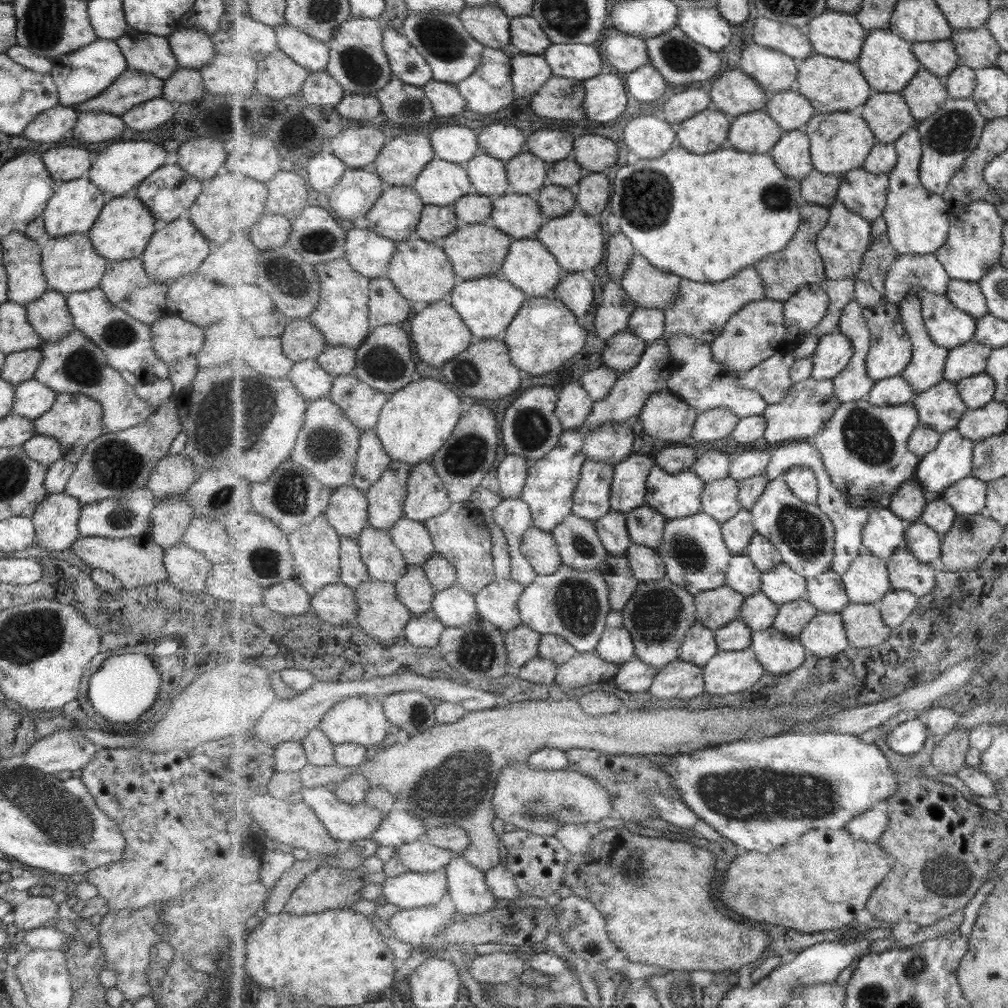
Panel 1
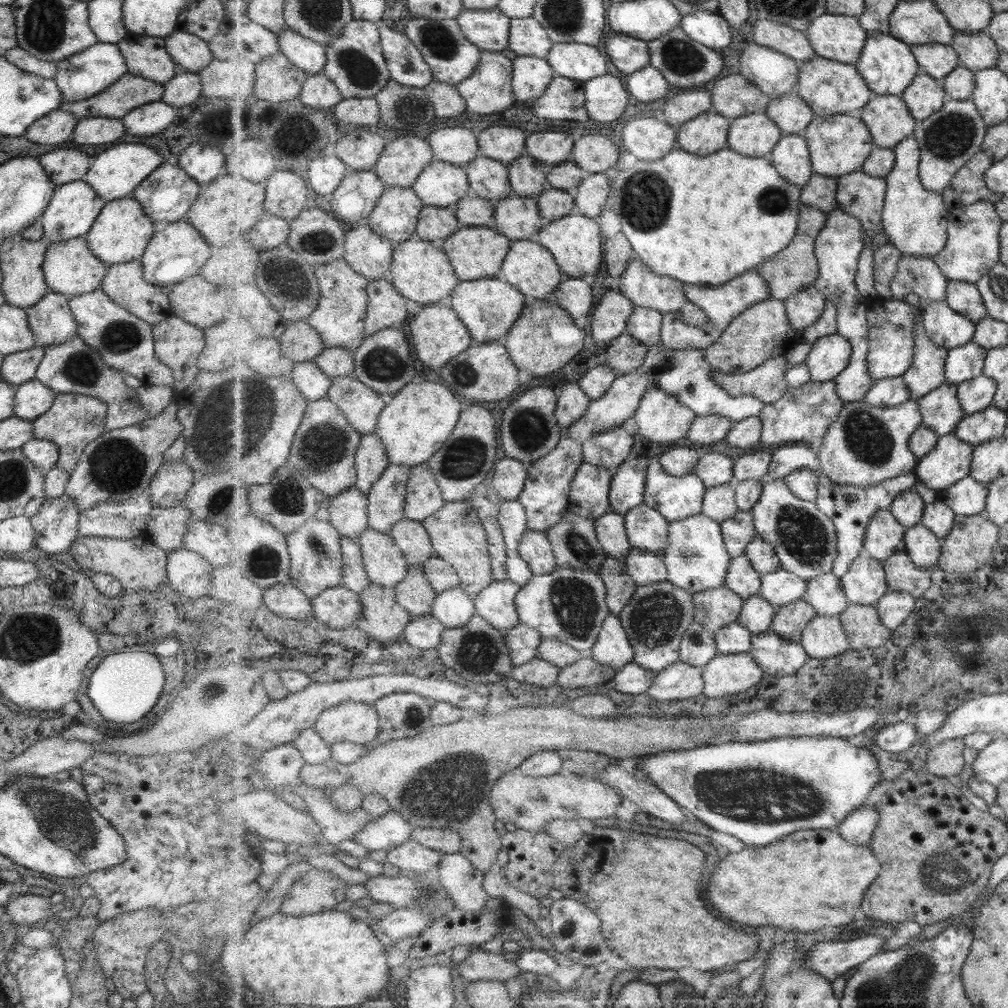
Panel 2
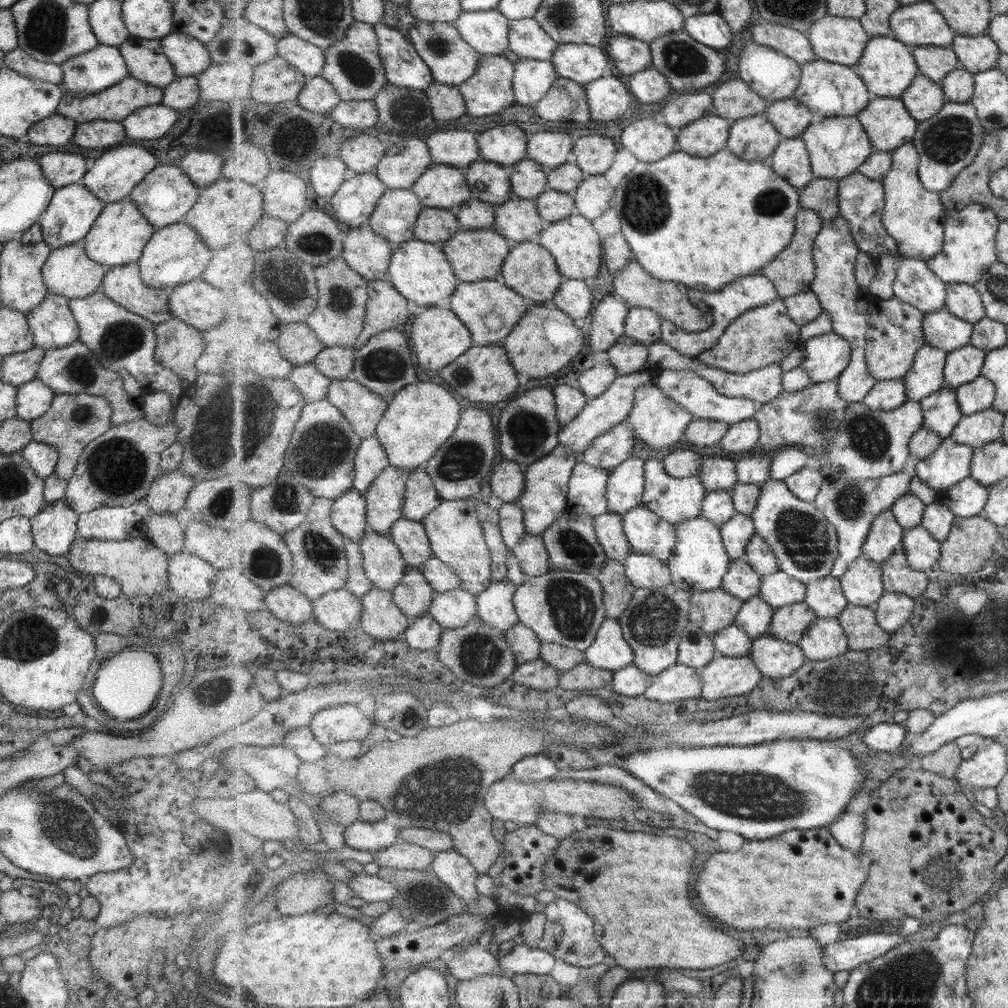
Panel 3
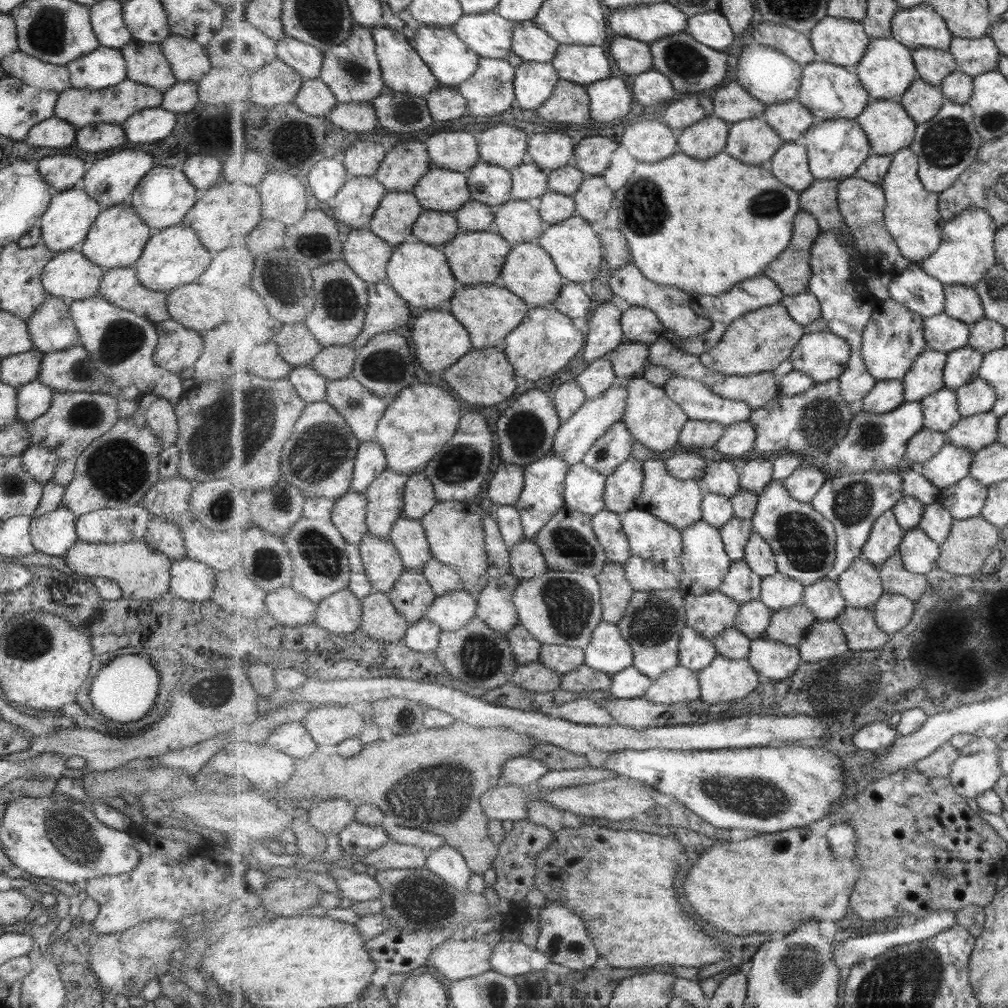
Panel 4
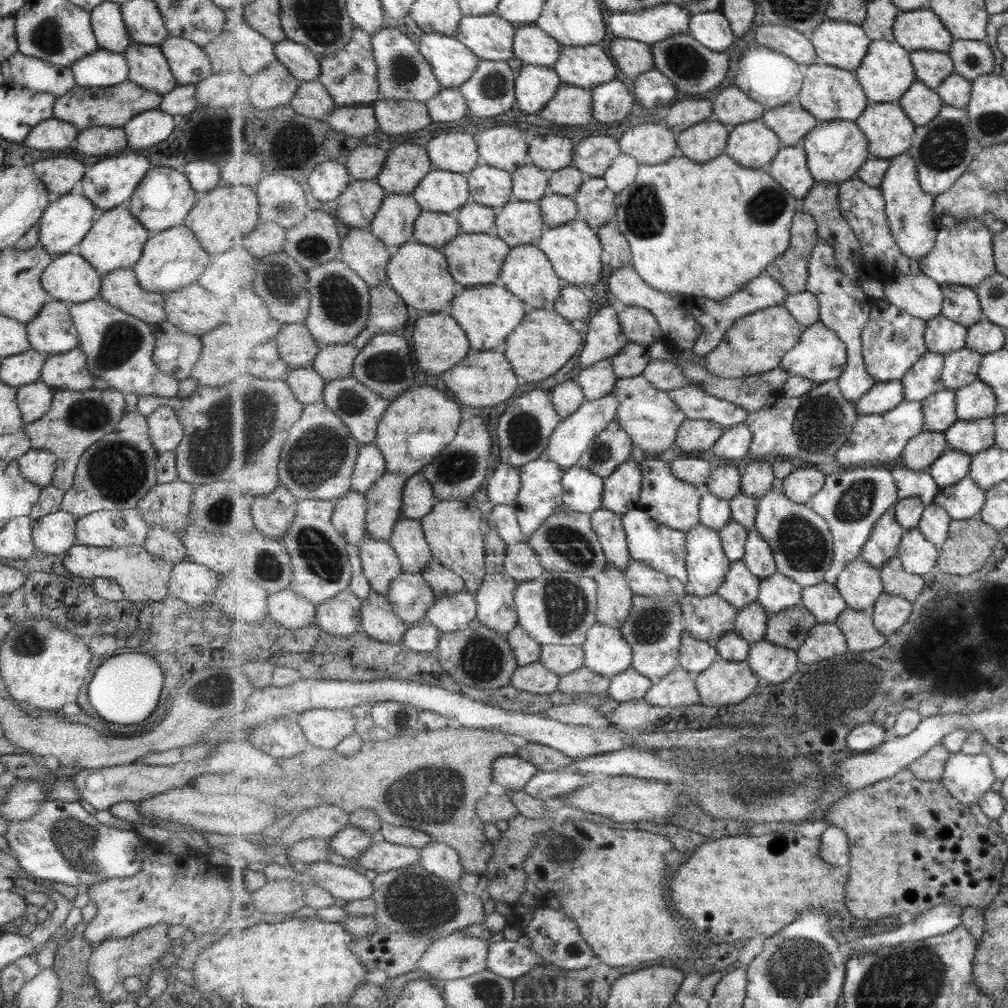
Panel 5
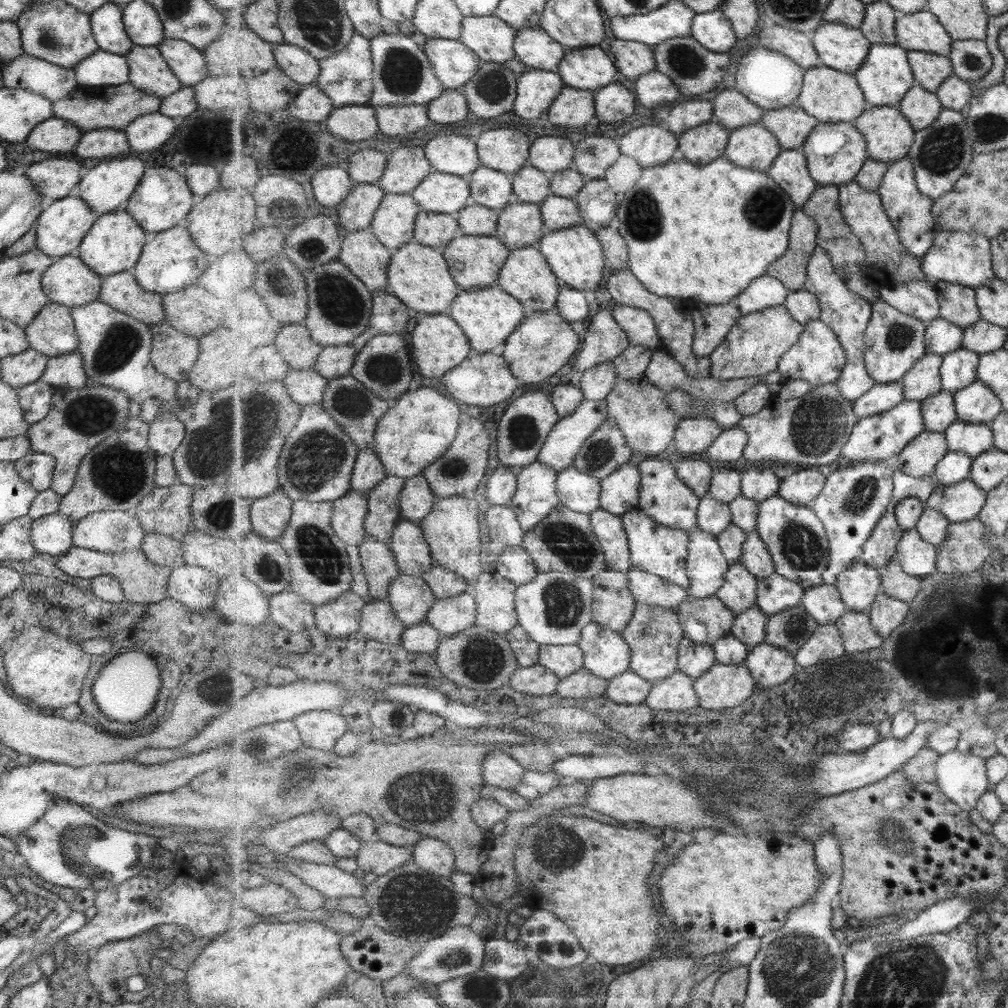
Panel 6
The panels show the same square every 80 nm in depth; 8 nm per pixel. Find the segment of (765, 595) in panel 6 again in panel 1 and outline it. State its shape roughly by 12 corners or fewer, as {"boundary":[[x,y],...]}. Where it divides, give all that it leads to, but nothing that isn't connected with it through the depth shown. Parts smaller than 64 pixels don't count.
{"boundary":[[782,561],[762,573],[778,605],[807,597],[808,578]]}

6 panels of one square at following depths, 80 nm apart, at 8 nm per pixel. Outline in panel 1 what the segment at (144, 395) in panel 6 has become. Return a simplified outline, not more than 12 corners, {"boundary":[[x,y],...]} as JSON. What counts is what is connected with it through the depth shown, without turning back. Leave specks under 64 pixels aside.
{"boundary":[[98,286],[72,292],[74,330],[113,370],[168,379],[150,325],[113,306]]}

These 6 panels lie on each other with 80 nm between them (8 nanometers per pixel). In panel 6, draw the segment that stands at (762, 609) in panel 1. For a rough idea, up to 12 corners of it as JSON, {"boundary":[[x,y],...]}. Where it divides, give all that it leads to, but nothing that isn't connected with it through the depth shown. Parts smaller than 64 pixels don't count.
{"boundary":[[756,605],[738,614],[730,634],[752,648],[770,617]]}

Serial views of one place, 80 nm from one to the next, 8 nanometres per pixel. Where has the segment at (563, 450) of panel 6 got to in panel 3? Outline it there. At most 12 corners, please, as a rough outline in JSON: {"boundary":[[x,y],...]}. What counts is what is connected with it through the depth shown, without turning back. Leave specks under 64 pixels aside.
{"boundary":[[650,362],[618,376],[563,426],[559,444],[582,456],[631,416],[637,388],[662,371]]}

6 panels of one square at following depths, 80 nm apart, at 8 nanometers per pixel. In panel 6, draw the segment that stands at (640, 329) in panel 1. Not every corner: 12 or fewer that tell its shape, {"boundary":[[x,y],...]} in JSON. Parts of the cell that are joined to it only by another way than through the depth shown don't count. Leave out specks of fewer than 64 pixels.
{"boundary":[[616,305],[615,320],[631,345],[663,347],[654,318],[641,308]]}

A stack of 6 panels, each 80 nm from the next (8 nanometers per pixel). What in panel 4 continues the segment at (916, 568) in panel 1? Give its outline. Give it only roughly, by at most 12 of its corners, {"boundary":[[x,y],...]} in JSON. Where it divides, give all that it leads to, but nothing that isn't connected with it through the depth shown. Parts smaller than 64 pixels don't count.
{"boundary":[[900,554],[880,567],[886,593],[919,600],[928,577],[907,569]]}

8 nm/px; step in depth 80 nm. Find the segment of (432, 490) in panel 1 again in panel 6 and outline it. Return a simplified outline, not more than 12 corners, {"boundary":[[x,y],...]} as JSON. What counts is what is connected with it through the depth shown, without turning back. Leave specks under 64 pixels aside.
{"boundary":[[426,476],[406,479],[402,517],[418,523],[430,515],[438,497]]}

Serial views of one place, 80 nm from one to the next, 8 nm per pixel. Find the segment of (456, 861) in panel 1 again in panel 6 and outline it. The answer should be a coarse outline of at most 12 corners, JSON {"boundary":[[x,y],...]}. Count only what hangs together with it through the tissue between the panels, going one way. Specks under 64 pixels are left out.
{"boundary":[[435,837],[414,844],[414,863],[437,876],[458,871],[455,850]]}

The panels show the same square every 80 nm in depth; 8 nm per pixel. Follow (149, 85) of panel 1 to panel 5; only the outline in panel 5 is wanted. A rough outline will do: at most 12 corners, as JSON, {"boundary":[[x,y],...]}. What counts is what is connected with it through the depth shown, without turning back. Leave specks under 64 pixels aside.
{"boundary":[[126,80],[56,97],[52,117],[78,131],[121,128],[161,95]]}

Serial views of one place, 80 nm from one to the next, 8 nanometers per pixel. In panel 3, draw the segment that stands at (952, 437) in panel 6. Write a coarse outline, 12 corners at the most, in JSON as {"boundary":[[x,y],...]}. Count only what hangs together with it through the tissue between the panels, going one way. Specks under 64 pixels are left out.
{"boundary":[[965,414],[952,432],[959,445],[981,449],[1001,440],[1006,414]]}

